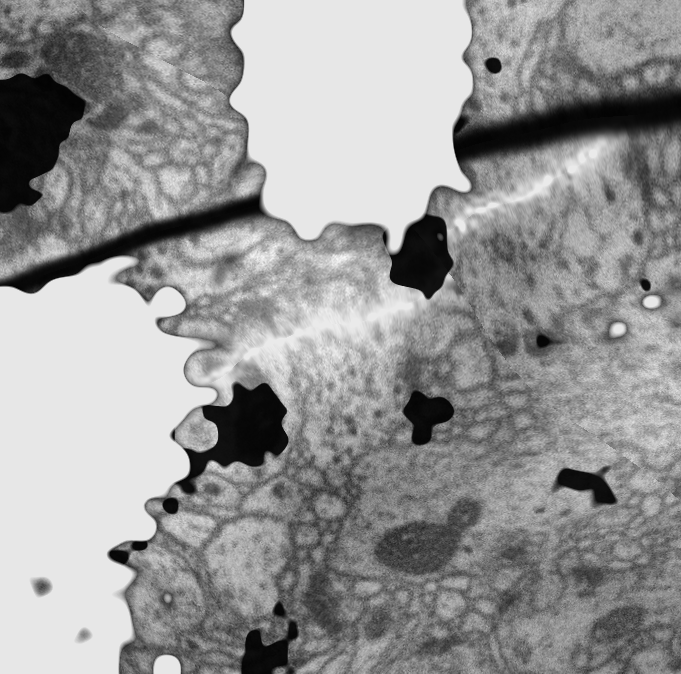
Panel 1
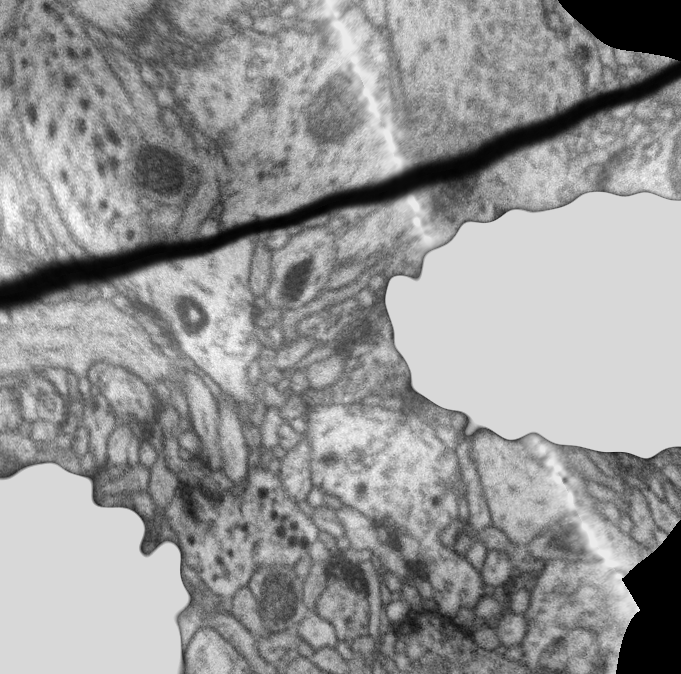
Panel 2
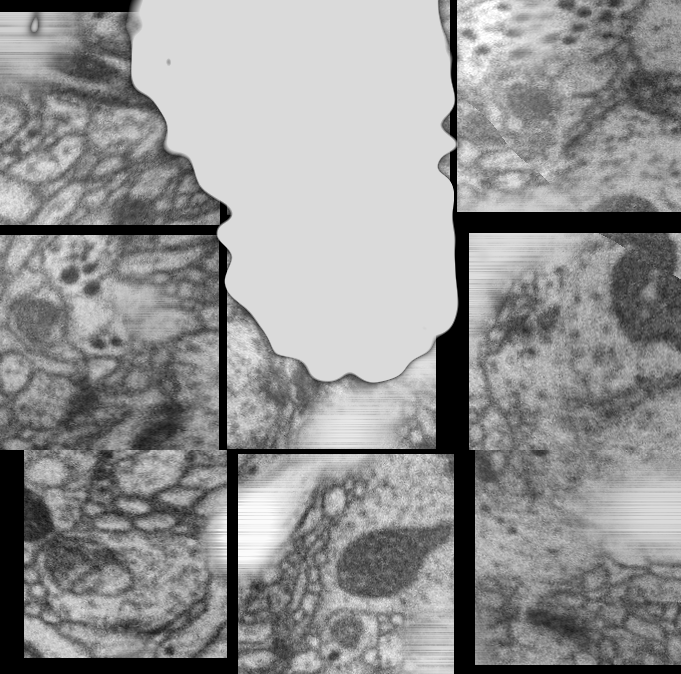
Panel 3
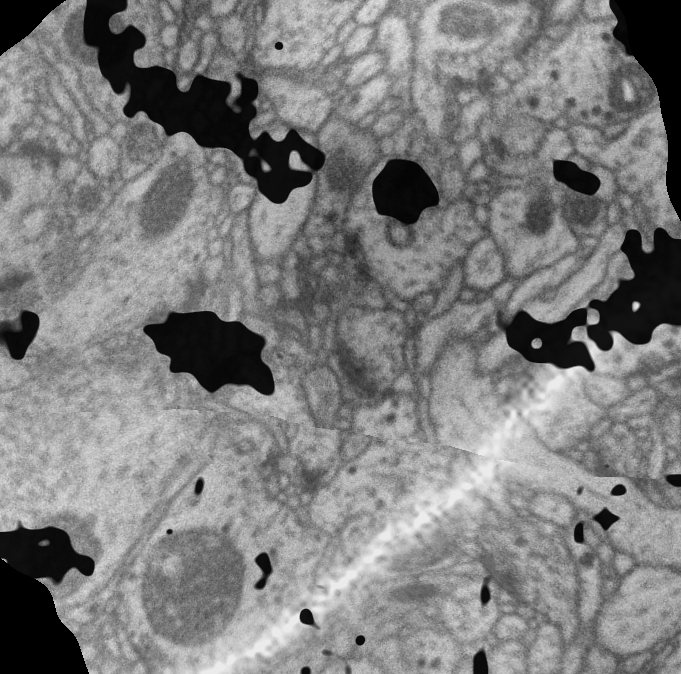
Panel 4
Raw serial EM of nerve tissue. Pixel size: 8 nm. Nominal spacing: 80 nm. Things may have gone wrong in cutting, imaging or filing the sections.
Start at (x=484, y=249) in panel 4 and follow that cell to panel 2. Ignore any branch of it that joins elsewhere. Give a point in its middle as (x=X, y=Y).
(x=295, y=475)

